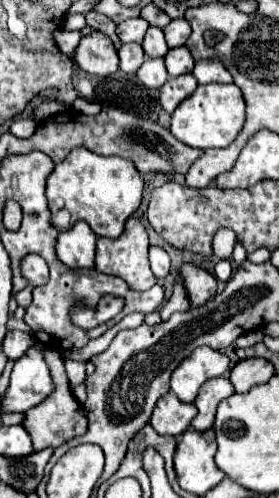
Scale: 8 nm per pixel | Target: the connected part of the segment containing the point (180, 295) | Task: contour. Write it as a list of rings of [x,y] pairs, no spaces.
[[[177,279],[175,287],[173,287],[173,295],[161,307],[161,317],[163,317],[163,321],[167,321],[173,313],[187,311],[187,309],[189,309],[189,301],[185,299],[185,291],[181,291],[181,279]]]

